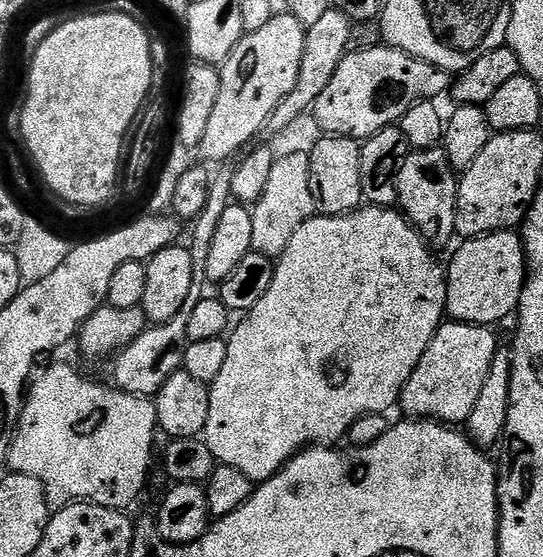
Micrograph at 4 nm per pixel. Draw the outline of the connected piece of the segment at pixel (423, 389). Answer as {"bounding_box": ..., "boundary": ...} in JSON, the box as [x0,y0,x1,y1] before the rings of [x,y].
{"bounding_box":[399,323,498,425],"boundary":[[[441,323],[426,353],[422,353],[422,361],[418,361],[414,373],[410,373],[410,381],[406,381],[402,389],[399,410],[404,410],[412,421],[426,419],[445,425],[467,424],[498,350],[492,331],[495,330],[491,326],[477,327],[475,323]]]}

